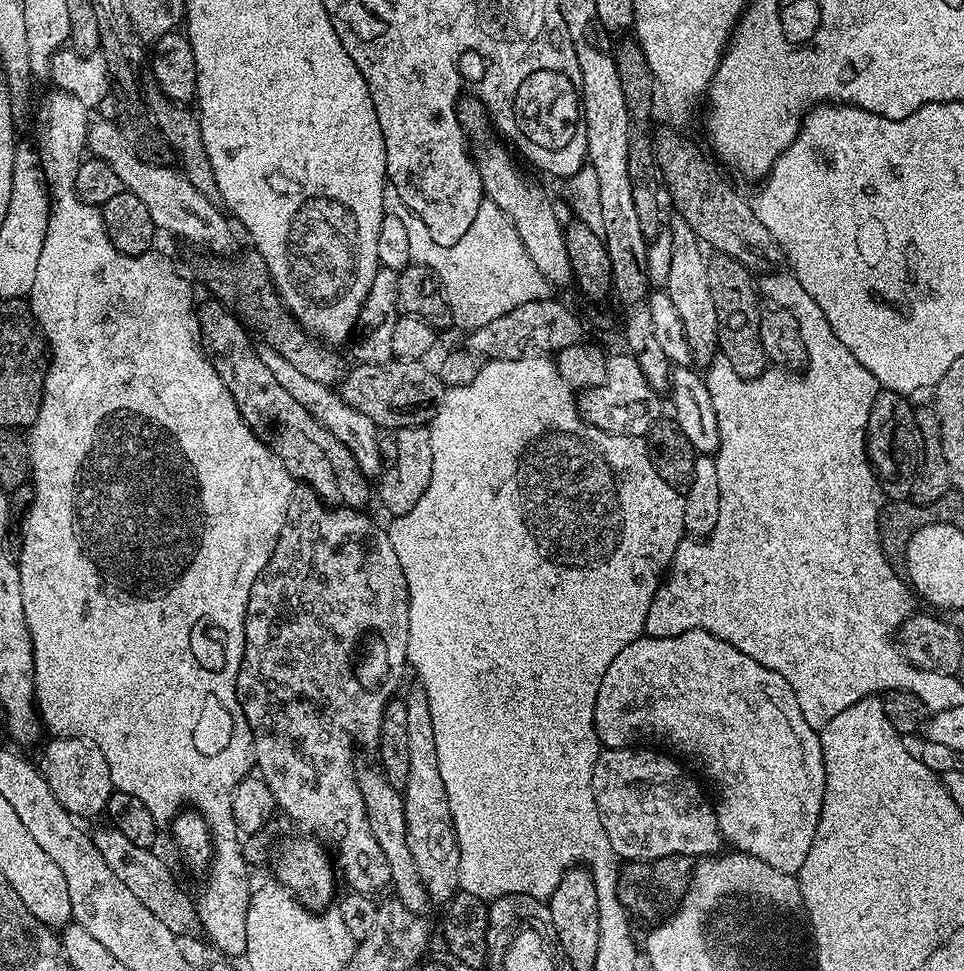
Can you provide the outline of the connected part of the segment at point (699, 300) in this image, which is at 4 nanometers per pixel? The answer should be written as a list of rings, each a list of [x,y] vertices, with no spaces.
[[[673,215],[671,219],[672,249],[666,277],[666,291],[670,302],[674,302],[674,307],[678,309],[678,314],[682,318],[682,328],[686,330],[686,342],[690,342],[693,361],[697,365],[707,366],[718,352],[718,314],[714,311],[714,297],[710,295],[709,257],[704,256],[705,249],[694,234],[694,230],[686,226],[683,218]]]

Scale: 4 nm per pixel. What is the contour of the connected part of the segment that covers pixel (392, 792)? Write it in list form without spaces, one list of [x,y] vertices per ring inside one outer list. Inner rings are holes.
[[[368,768],[365,772],[361,771],[356,777],[356,785],[360,787],[362,802],[370,822],[370,830],[374,834],[378,846],[382,846],[382,854],[386,854],[386,862],[390,866],[390,874],[392,875],[391,887],[393,889],[396,887],[395,897],[402,901],[411,912],[427,913],[430,897],[420,882],[418,866],[414,864],[414,858],[411,857],[410,848],[406,842],[406,814],[403,813],[404,797],[401,789],[390,786],[383,771],[373,768]]]

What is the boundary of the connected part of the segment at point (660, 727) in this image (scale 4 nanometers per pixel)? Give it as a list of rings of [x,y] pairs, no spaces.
[[[695,628],[686,634],[678,634],[670,638],[654,638],[643,635],[639,640],[630,642],[630,646],[626,646],[626,650],[622,650],[622,654],[618,654],[618,658],[614,658],[614,662],[610,662],[610,670],[606,670],[606,674],[602,674],[602,686],[598,686],[598,698],[594,702],[594,726],[604,748],[630,748],[647,742],[649,745],[659,745],[661,749],[671,750],[677,757],[689,756],[693,764],[691,767],[693,769],[700,768],[699,775],[705,781],[708,779],[716,787],[717,797],[715,796],[714,807],[716,827],[719,828],[721,837],[727,843],[729,840],[735,851],[745,852],[747,856],[762,861],[781,877],[791,878],[795,872],[802,870],[802,862],[806,862],[806,854],[810,854],[810,846],[814,842],[814,834],[818,830],[818,818],[822,814],[826,766],[822,762],[820,733],[810,726],[810,722],[806,722],[806,718],[802,718],[802,709],[798,707],[798,698],[794,698],[794,690],[790,690],[790,682],[786,682],[786,678],[782,678],[782,674],[762,666],[762,662],[754,662],[754,658],[750,658],[750,654],[742,654],[742,650],[730,646],[730,642],[709,632],[703,632],[701,628]]]

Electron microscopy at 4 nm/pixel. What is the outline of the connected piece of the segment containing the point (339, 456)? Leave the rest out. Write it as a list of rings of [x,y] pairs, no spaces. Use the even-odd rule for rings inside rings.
[[[208,298],[204,305],[196,308],[196,321],[200,327],[200,337],[204,340],[204,344],[207,344],[211,359],[216,361],[220,375],[224,376],[226,390],[230,390],[232,402],[238,406],[239,414],[250,426],[253,434],[274,453],[282,462],[282,466],[286,466],[288,473],[301,485],[311,488],[329,506],[367,509],[368,499],[371,496],[373,499],[374,492],[373,489],[372,492],[368,489],[369,477],[364,475],[358,462],[354,462],[354,454],[350,454],[350,450],[346,450],[346,446],[342,446],[342,442],[338,442],[338,438],[334,438],[334,434],[330,434],[330,430],[322,426],[322,422],[318,422],[318,418],[310,414],[310,410],[306,410],[306,406],[301,406],[274,379],[274,374],[270,374],[266,362],[262,362],[257,345],[255,343],[252,345],[253,337],[239,315],[227,303],[216,298]]]

